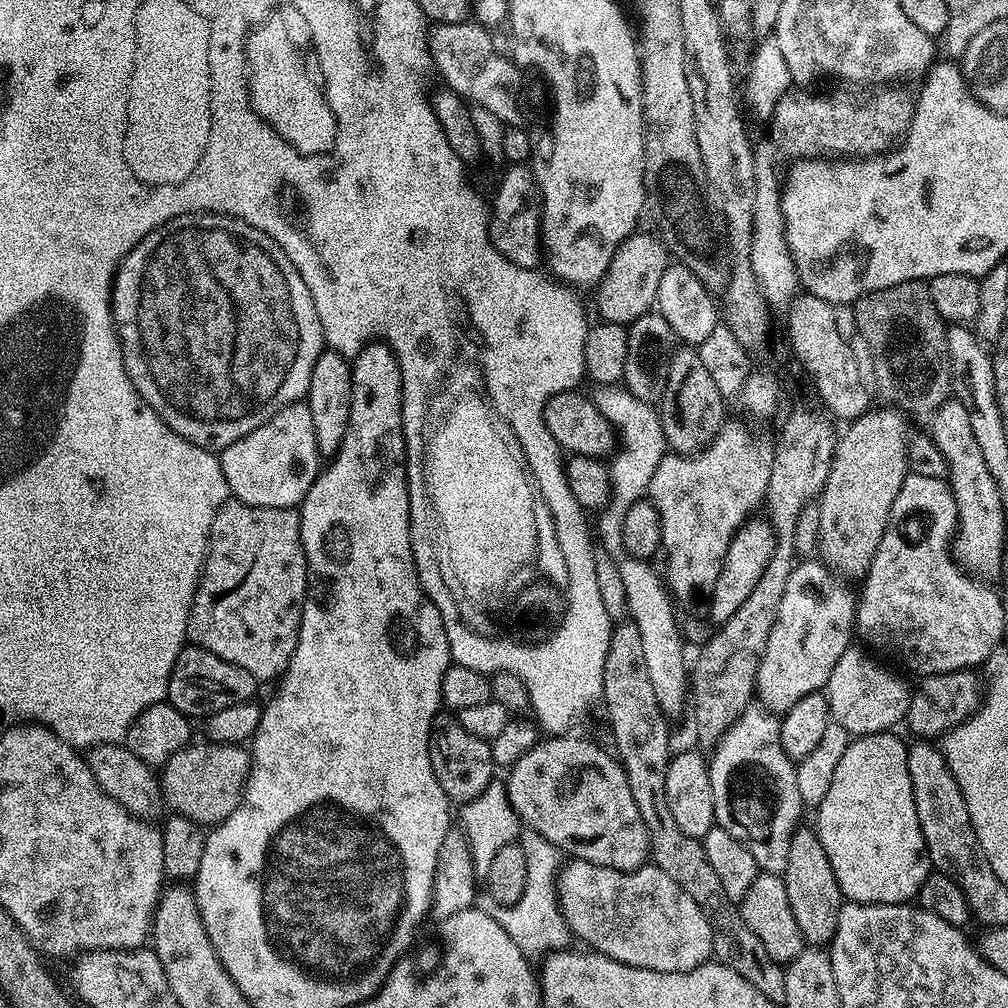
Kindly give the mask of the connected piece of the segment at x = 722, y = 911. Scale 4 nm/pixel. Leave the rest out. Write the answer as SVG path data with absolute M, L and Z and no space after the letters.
M631 622L617 623L612 629L610 650L606 650L603 704L608 711L612 740L616 743L615 755L624 766L634 806L638 806L638 814L642 814L642 822L648 831L651 863L670 874L680 889L694 898L698 910L706 914L712 927L713 957L735 975L746 978L758 994L766 994L766 998L777 1006L783 1005L786 998L785 965L774 962L774 958L766 954L758 934L742 922L740 909L726 894L718 873L710 866L703 843L678 830L678 822L674 822L670 806L666 806L669 721L658 706L658 698L654 698L654 686L650 686L650 673L646 671L646 657L642 651L642 634L638 634L638 626Z

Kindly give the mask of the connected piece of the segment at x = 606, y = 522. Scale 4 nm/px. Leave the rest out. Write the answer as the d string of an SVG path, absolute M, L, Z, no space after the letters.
M601 384L595 389L595 391L596 393L591 393L590 399L592 403L595 404L598 411L600 411L600 413L602 413L604 417L612 423L613 428L616 429L618 451L610 460L612 498L609 500L608 505L606 505L599 513L600 521L598 521L597 524L595 521L594 528L598 533L598 536L598 531L600 531L601 538L609 544L605 545L607 545L609 549L616 550L620 548L622 518L626 514L626 510L630 510L630 506L634 501L641 499L641 497L647 493L650 478L654 478L654 470L658 470L658 462L662 462L662 458L666 455L666 445L663 436L663 427L660 425L660 413L655 407L653 407L653 405L642 402L638 398L634 398L634 394L630 394L627 388L623 386Z

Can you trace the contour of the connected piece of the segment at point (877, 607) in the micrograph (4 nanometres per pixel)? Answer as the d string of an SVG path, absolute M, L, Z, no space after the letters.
M909 474L902 482L902 490L898 490L898 498L894 498L894 506L890 510L886 534L882 534L882 542L878 546L878 554L874 554L874 562L870 566L868 575L862 581L864 589L859 589L858 592L856 628L858 629L859 639L861 636L865 640L863 643L869 649L877 648L877 650L872 650L875 650L877 653L885 652L886 655L893 656L896 660L901 660L910 671L920 672L919 675L921 677L941 676L947 672L957 672L963 668L969 670L979 669L979 664L980 667L987 665L990 657L1003 645L1000 643L1004 640L1006 613L1002 610L1001 593L991 583L985 582L971 574L965 574L960 565L952 559L952 537L956 535L957 522L958 506L954 502L954 494L947 479L939 480L938 478L926 478L925 476Z

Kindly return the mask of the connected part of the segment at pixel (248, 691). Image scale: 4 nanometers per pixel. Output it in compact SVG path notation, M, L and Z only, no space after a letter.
M186 646L178 654L174 670L170 670L166 700L186 717L203 717L218 710L226 710L226 706L253 699L257 695L256 688L258 682L250 670L242 670L242 666L234 666L234 662L226 662L205 648Z

